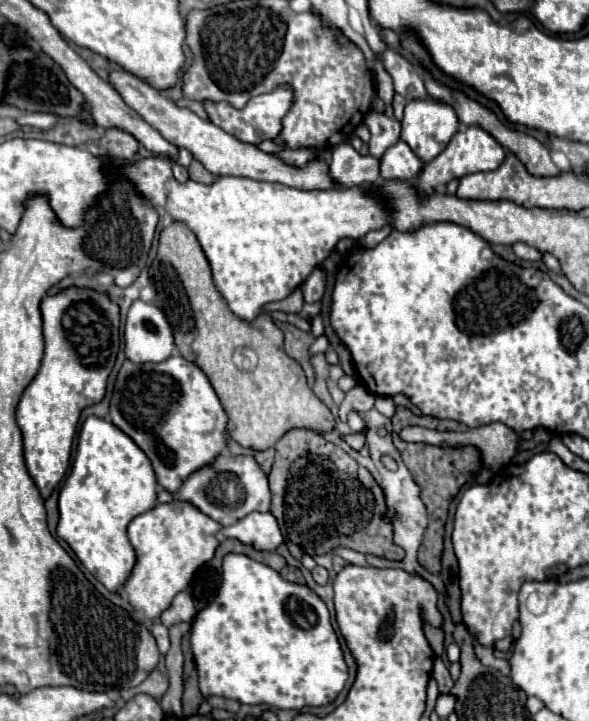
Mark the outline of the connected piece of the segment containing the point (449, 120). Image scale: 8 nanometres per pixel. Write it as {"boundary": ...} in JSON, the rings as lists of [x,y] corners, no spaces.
{"boundary":[[[425,97],[425,99],[411,99],[405,105],[405,117],[401,121],[403,131],[401,131],[401,139],[425,161],[433,161],[451,141],[451,137],[457,133],[459,129],[459,119],[455,109],[449,103],[437,101],[433,97]]]}

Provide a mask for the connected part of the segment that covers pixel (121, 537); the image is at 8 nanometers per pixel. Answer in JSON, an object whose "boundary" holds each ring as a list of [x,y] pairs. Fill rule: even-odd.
{"boundary":[[[95,415],[87,417],[79,433],[71,473],[59,493],[57,535],[69,543],[83,567],[109,591],[119,591],[135,565],[135,551],[127,539],[129,521],[155,505],[157,479],[147,455],[111,421]]]}

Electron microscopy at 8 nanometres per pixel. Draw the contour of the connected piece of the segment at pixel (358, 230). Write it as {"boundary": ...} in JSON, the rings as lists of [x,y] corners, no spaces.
{"boundary":[[[165,157],[133,161],[127,169],[123,169],[123,173],[135,185],[135,189],[139,189],[139,193],[151,201],[151,205],[167,209],[175,221],[183,221],[197,235],[197,241],[211,263],[217,291],[223,295],[229,309],[245,321],[253,321],[265,303],[285,299],[293,289],[297,289],[311,275],[317,263],[331,253],[339,239],[361,239],[369,231],[391,223],[387,207],[361,187],[303,191],[279,183],[261,183],[247,177],[217,177],[209,185],[191,179],[179,183],[171,173],[171,161]]]}

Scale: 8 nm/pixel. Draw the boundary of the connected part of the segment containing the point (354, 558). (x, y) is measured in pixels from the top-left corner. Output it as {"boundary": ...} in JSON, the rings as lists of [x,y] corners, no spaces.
{"boundary":[[[338,547],[332,551],[333,554],[344,558],[348,563],[360,566],[370,566],[365,555],[348,548]]]}

